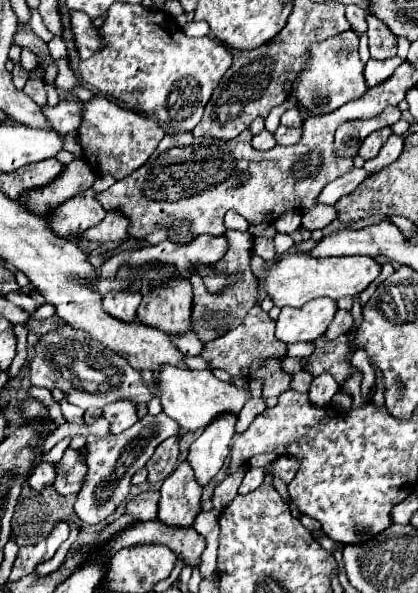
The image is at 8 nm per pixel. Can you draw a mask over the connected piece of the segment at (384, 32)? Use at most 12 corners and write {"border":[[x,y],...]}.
{"border":[[368,16],[368,46],[374,60],[396,56],[398,38]]}

